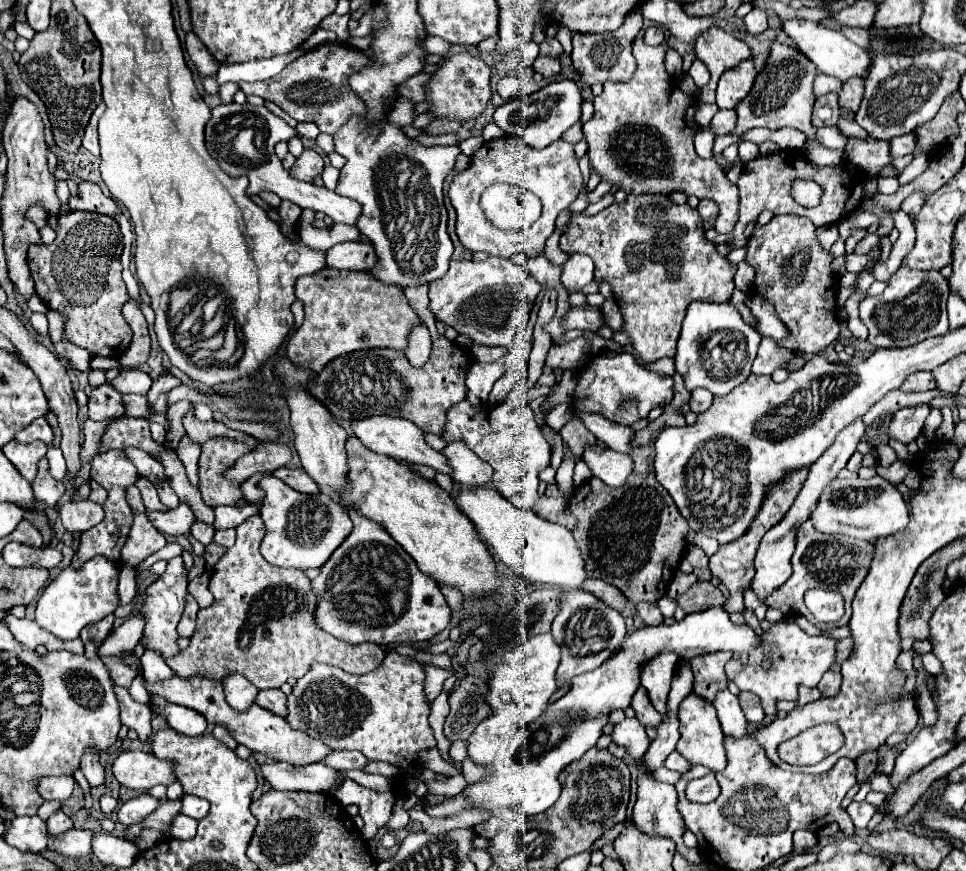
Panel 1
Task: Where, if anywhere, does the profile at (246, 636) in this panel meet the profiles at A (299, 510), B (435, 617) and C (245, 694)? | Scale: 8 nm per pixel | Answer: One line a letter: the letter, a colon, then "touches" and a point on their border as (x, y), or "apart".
A: touches (264, 557)
B: touches (335, 635)
C: touches (244, 677)

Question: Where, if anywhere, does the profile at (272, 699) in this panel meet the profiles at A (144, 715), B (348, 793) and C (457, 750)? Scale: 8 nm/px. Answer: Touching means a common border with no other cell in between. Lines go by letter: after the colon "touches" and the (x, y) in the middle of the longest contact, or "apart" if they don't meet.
A: apart
B: touches (286, 707)
C: apart

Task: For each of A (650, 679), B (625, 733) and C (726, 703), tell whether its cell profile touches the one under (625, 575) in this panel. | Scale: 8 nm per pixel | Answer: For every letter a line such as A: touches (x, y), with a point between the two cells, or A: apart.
A: apart
B: apart
C: apart

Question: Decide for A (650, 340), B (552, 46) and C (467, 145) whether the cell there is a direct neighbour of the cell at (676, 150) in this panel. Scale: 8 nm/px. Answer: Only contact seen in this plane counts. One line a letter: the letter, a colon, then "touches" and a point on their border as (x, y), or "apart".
A: touches (648, 192)
B: apart
C: apart

